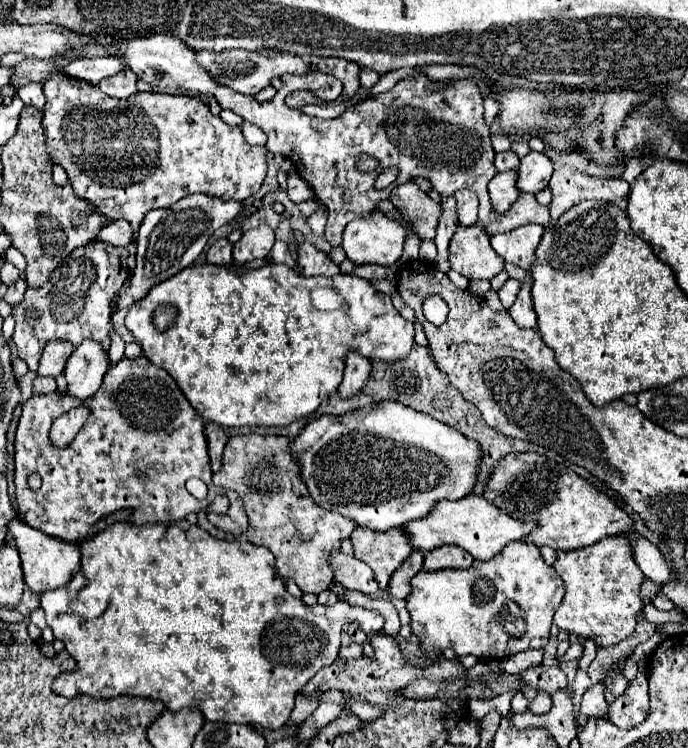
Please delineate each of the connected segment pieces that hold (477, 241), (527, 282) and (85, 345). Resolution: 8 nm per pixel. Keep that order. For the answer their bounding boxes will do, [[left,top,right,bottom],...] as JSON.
[[449,225,503,279],[511,271,537,327],[65,341,107,399]]

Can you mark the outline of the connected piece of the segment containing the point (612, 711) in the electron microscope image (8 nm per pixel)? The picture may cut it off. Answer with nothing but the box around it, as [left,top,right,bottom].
[609,673,647,727]

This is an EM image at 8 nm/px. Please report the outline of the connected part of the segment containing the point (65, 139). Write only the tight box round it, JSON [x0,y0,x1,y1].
[43,71,267,231]

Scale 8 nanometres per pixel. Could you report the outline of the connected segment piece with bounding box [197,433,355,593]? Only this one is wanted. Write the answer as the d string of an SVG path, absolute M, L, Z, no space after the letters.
M259 433L231 437L223 453L223 467L213 475L213 485L233 489L241 495L249 517L249 529L241 537L231 537L213 527L205 513L199 513L197 525L217 539L243 539L267 547L275 555L277 573L283 581L293 579L303 593L319 593L333 581L327 555L339 549L341 541L355 529L355 523L339 513L319 507L311 499L299 477L299 465L291 459L289 443L287 437Z

